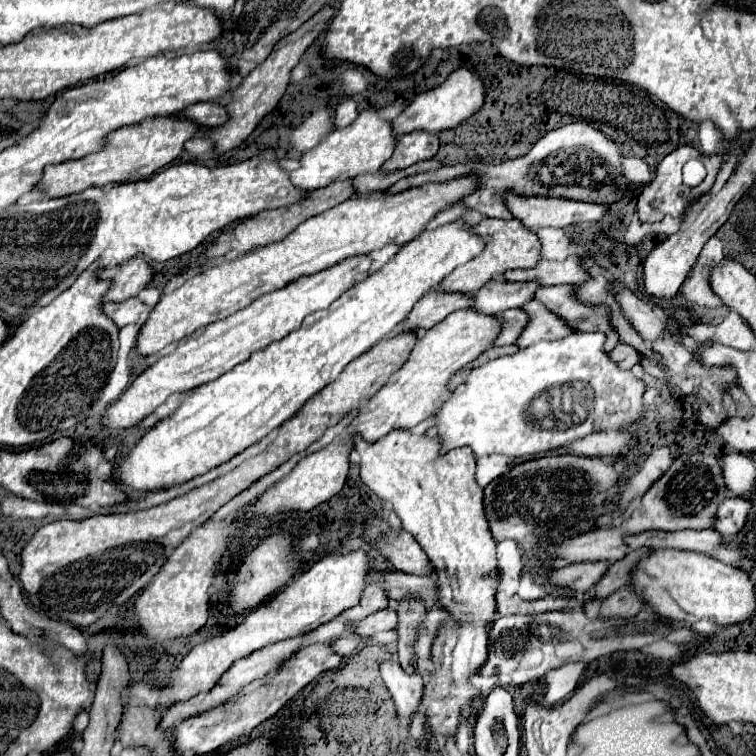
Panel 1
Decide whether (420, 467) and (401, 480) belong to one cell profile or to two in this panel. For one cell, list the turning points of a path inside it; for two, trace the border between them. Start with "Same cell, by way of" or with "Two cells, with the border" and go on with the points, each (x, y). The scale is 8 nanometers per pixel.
Same cell, by way of (409, 477)

